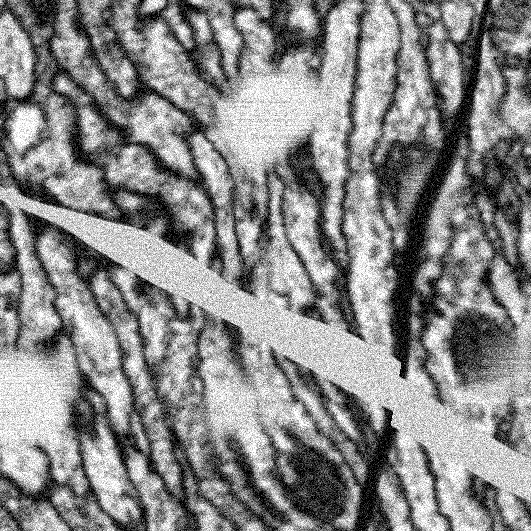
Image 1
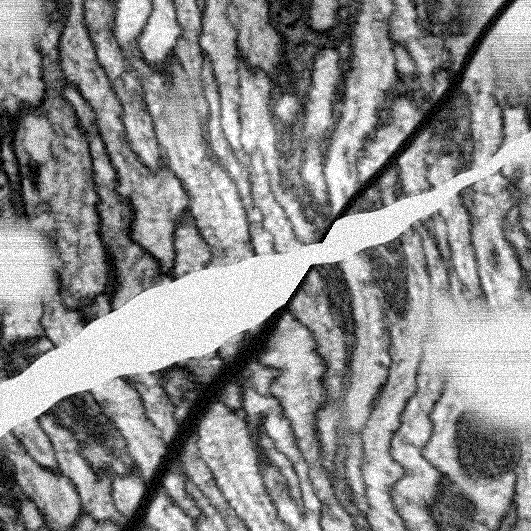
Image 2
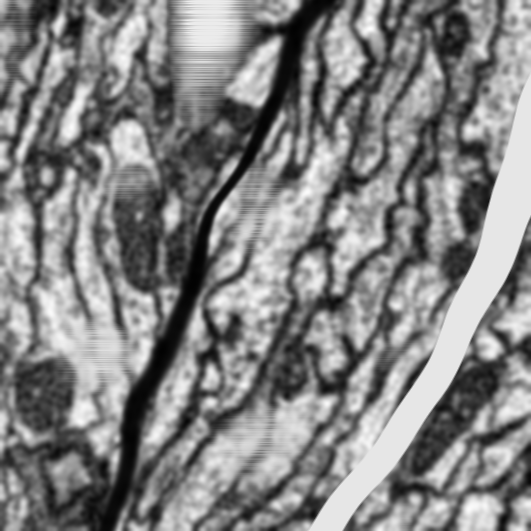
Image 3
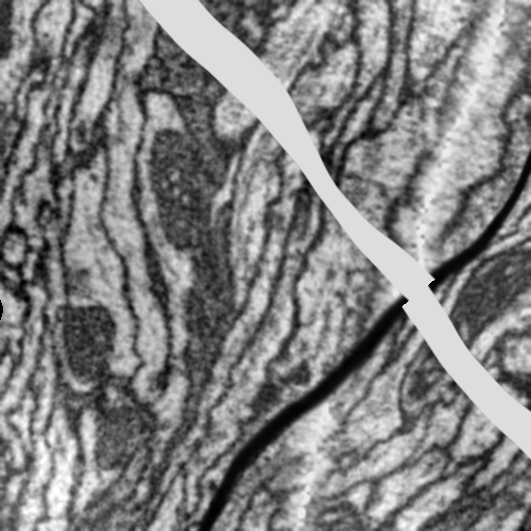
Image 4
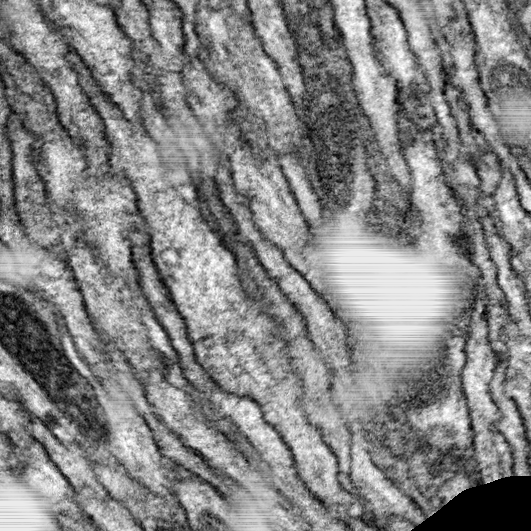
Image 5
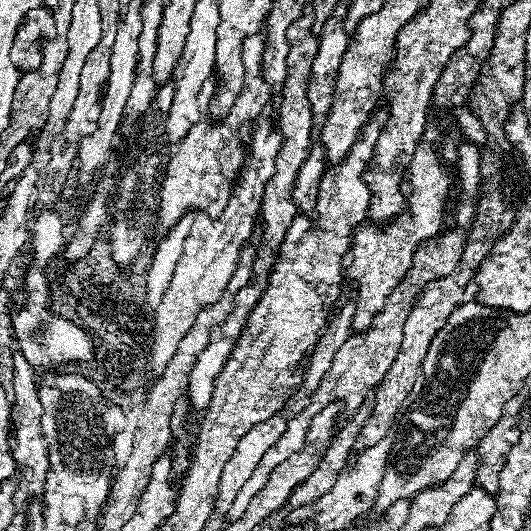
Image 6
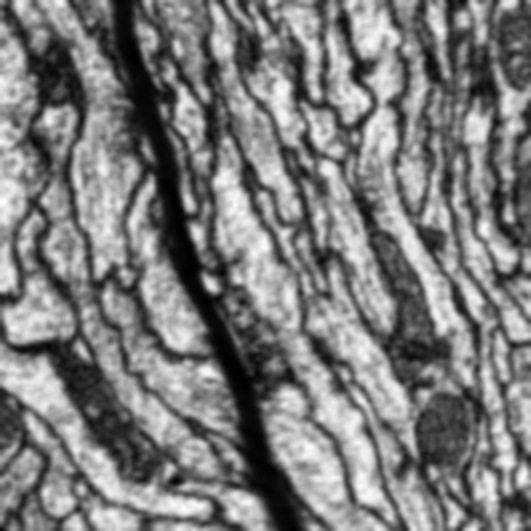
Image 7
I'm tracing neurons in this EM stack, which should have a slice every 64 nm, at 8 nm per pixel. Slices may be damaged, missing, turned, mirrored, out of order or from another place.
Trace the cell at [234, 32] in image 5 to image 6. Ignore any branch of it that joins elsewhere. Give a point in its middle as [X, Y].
[208, 161]

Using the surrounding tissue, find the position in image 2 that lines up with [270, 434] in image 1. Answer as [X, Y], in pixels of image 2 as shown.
[251, 438]

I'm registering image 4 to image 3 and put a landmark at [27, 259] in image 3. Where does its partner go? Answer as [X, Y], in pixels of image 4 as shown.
[56, 210]

